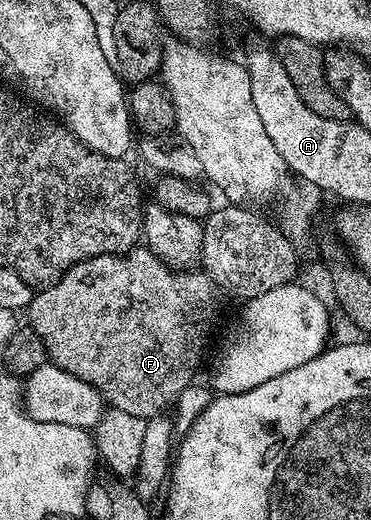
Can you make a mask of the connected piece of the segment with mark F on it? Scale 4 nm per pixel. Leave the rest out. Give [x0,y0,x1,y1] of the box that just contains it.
[27,246,221,421]

